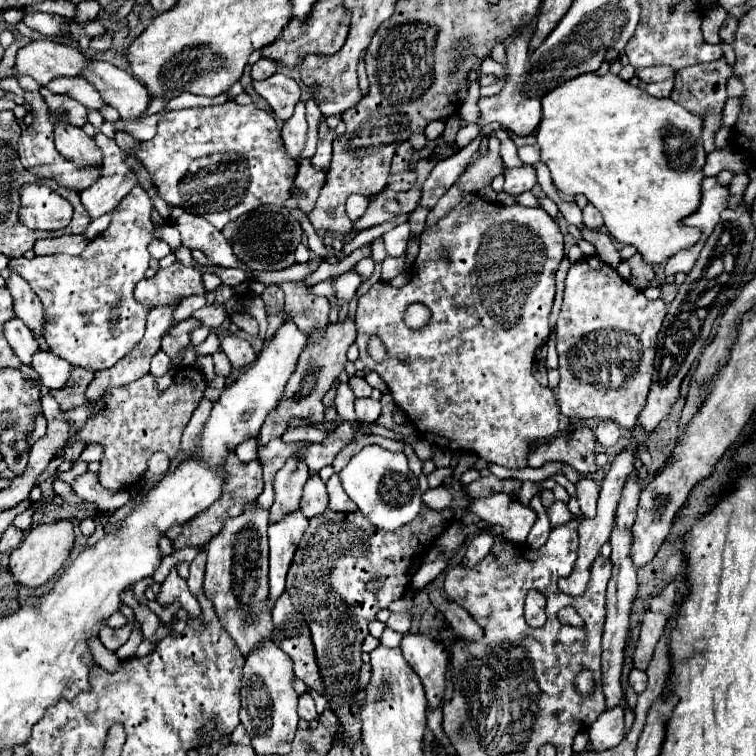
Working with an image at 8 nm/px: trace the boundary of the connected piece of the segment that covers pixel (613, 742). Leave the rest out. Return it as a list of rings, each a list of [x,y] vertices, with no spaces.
[[[618,705],[604,711],[588,729],[590,747],[604,751],[600,747],[616,747],[624,739],[624,709]]]

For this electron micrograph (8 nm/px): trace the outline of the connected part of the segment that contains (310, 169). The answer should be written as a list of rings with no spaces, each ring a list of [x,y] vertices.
[[[304,159],[300,163],[300,169],[294,179],[294,187],[300,189],[300,193],[294,193],[294,199],[300,205],[300,211],[310,213],[314,209],[314,203],[318,199],[320,189],[324,187],[324,183],[326,183],[326,171],[316,169],[310,163],[310,159]]]

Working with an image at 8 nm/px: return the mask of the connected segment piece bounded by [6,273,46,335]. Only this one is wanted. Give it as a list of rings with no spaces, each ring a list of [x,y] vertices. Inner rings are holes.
[[[12,273],[10,279],[6,281],[6,287],[10,289],[12,297],[14,297],[14,313],[18,319],[24,321],[24,325],[34,331],[34,335],[42,335],[44,329],[44,309],[40,299],[34,295],[34,291],[28,287],[28,283],[24,283],[24,279],[20,279],[20,275]]]

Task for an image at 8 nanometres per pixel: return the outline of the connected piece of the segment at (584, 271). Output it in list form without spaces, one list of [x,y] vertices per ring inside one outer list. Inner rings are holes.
[[[584,257],[574,263],[566,277],[564,303],[558,317],[558,357],[560,357],[560,383],[556,387],[556,399],[562,415],[568,419],[610,419],[620,427],[632,429],[636,417],[646,405],[650,391],[650,379],[654,369],[656,339],[666,317],[666,305],[662,299],[646,299],[640,289],[624,281],[610,265],[598,257]]]

